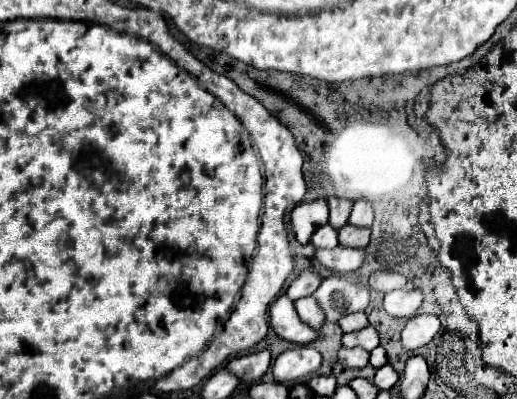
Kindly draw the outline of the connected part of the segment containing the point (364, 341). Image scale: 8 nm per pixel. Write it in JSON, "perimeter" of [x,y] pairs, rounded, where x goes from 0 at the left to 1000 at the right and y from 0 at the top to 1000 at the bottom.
{"perimeter":[[[718,815],[710,825],[663,840],[663,870],[675,870],[675,875],[698,870],[706,880],[721,880],[729,865],[733,865],[733,835]]]}

